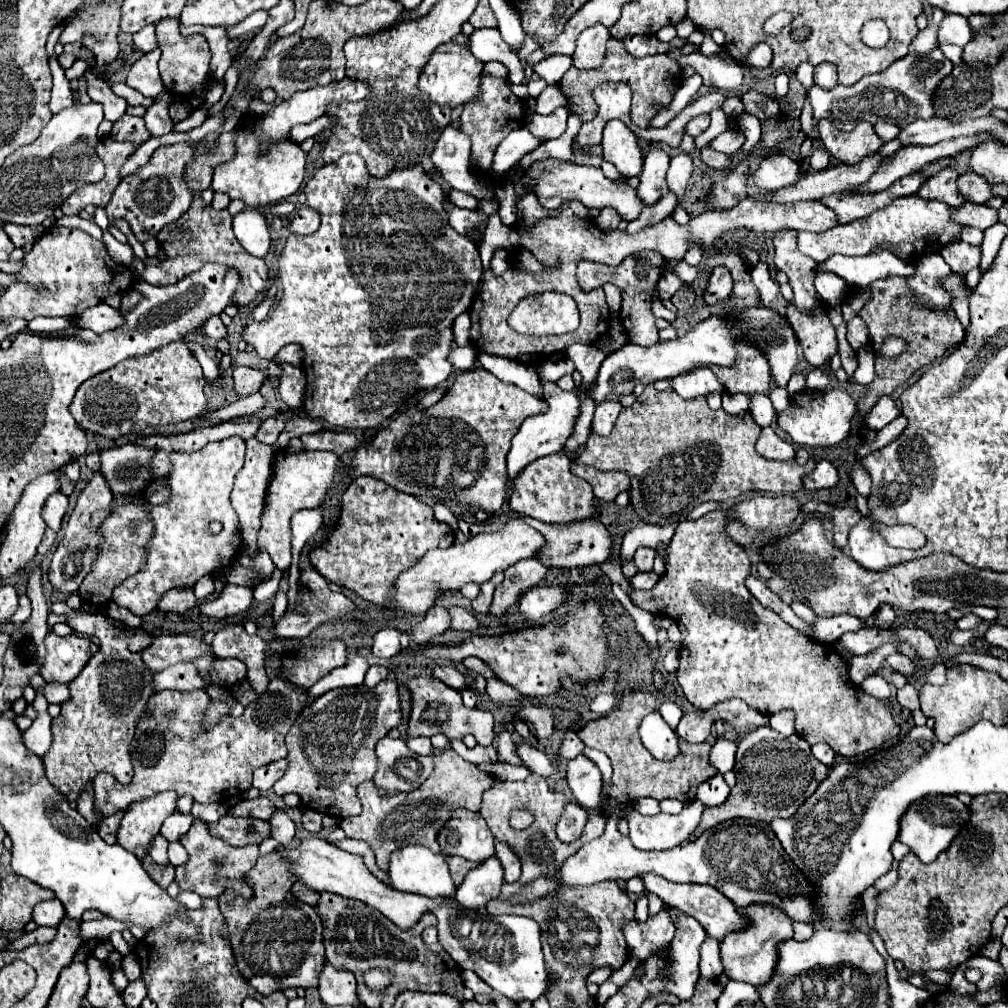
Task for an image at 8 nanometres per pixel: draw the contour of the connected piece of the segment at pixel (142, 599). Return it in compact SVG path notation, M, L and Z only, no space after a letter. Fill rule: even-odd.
M229 437L207 443L203 449L193 453L173 451L169 459L169 501L163 505L149 505L147 509L155 525L155 533L145 545L147 561L137 575L113 589L113 601L139 617L151 613L157 607L159 597L169 589L191 589L201 577L223 571L225 567L229 569L237 559L237 553L243 549L239 517L233 511L229 497L235 475L241 471L245 461L245 441L241 437ZM211 521L219 521L223 525L219 535L209 535L207 527Z

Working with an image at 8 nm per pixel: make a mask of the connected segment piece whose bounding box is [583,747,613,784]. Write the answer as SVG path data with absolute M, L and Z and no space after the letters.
M585 747L583 754L589 757L596 765L599 767L602 773L603 783L607 784L611 780L612 776L612 765L610 759L605 755L605 753L598 751L593 748Z

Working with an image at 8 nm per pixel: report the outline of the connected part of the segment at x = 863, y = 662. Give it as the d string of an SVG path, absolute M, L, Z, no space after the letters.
M887 643L863 656L852 657L848 663L849 677L853 685L860 685L864 679L874 675L885 659L896 652L895 645Z

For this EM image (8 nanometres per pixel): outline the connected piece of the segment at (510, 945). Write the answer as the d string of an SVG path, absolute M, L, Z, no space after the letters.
M439 905L433 915L437 917L439 943L451 955L451 959L461 967L475 971L489 987L501 995L519 1001L535 1001L545 993L545 963L541 949L541 929L531 917L519 915L489 915L485 909L467 911Z

